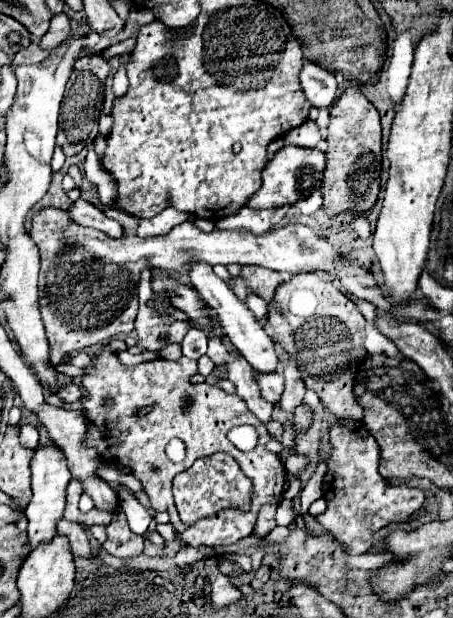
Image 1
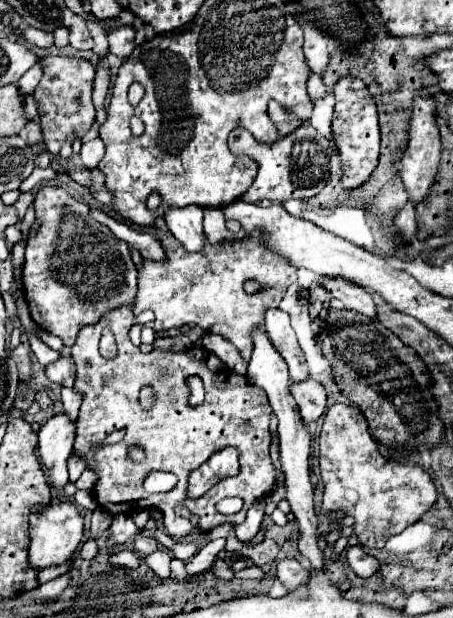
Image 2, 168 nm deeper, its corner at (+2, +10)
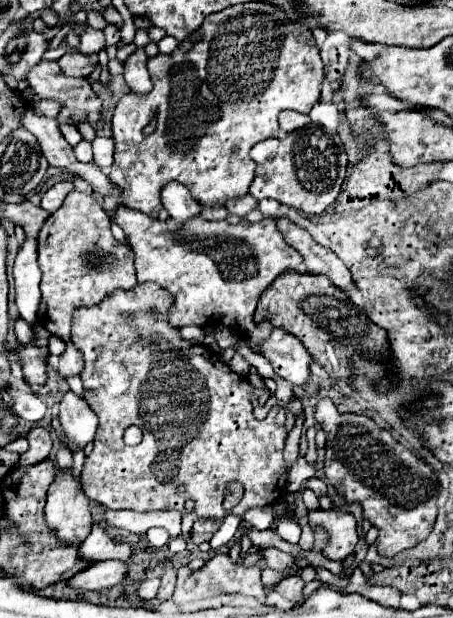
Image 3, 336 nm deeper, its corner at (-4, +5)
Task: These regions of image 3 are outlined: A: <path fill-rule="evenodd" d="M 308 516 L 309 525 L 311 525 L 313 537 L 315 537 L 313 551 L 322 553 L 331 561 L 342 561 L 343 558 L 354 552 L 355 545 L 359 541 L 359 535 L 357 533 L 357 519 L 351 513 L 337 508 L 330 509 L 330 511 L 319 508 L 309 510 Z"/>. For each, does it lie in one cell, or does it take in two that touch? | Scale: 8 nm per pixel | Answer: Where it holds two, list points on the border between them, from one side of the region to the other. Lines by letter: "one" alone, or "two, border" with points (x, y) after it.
A: two, border (312, 527), (317, 524), (327, 532), (328, 540), (322, 553)

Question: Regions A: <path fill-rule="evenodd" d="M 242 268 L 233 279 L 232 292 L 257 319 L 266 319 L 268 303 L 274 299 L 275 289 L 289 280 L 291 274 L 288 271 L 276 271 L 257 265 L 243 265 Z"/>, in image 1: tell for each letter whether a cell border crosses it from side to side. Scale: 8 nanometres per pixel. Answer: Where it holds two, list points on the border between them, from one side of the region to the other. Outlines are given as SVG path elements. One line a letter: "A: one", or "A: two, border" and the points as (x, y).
A: two, border (268, 302), (249, 290), (246, 293), (244, 303)

